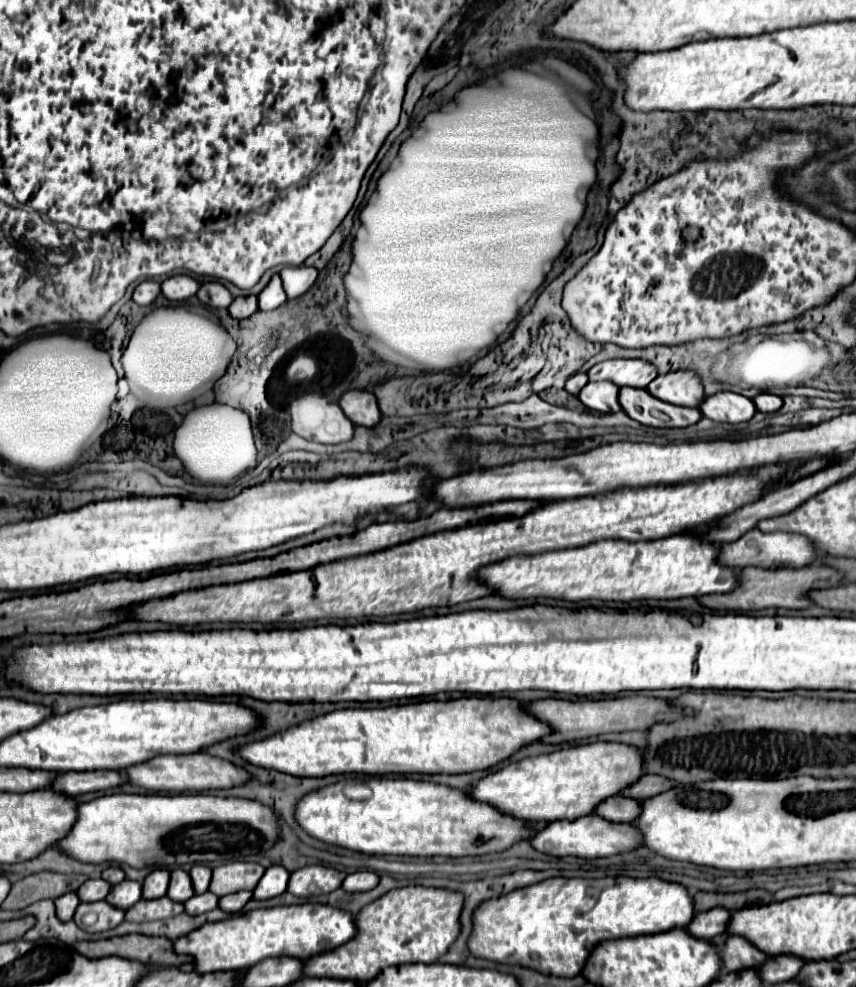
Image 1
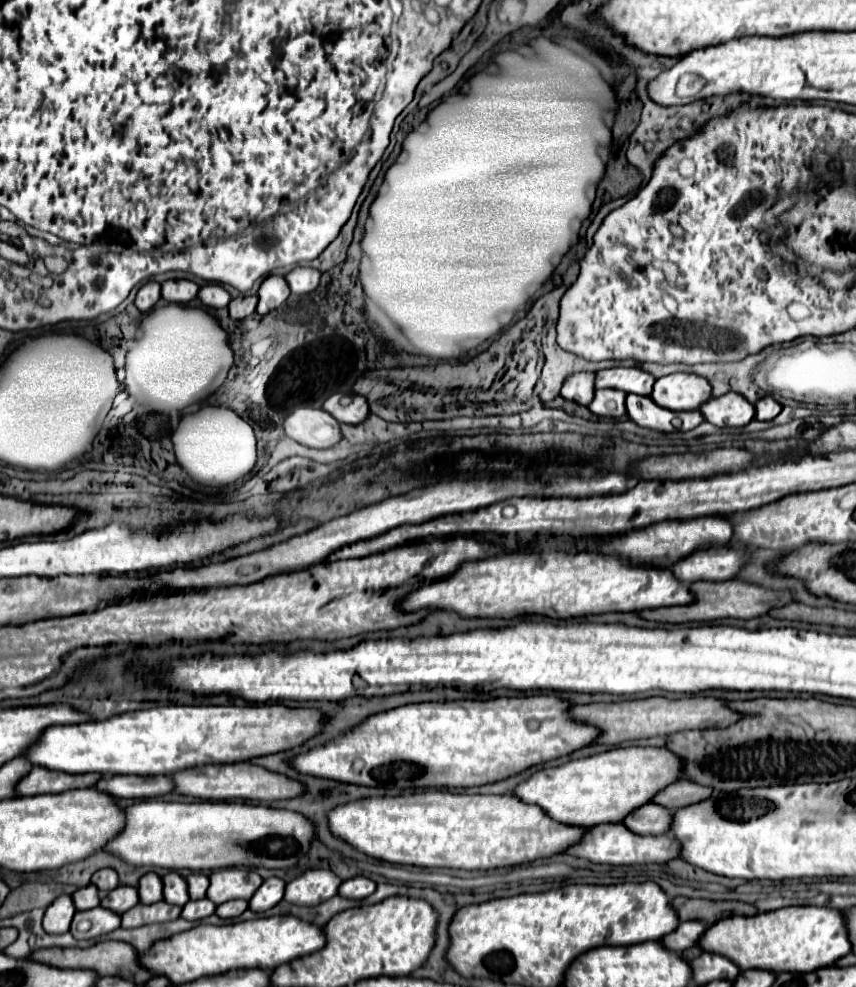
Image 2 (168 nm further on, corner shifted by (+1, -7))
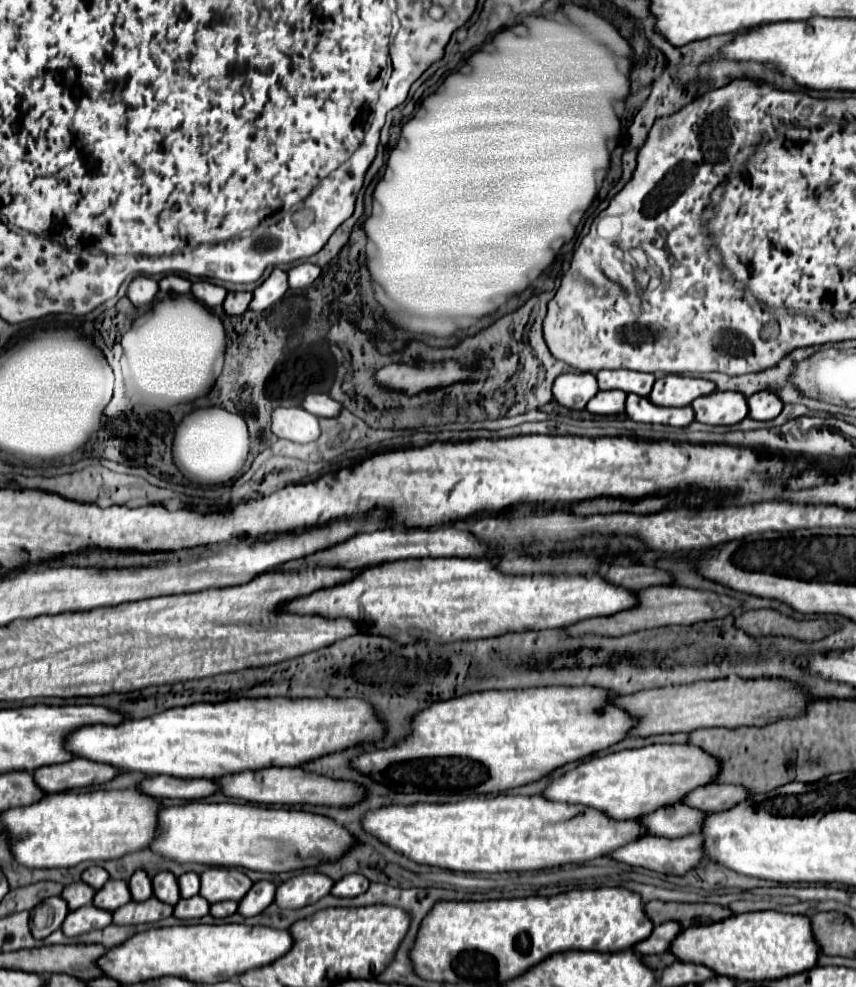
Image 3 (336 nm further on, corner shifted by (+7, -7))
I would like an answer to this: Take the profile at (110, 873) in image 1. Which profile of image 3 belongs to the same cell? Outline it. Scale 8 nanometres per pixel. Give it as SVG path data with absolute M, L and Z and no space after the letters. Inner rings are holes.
M89 867L87 871L83 871L83 875L81 875L81 879L87 883L87 885L91 885L95 891L99 891L107 881L109 881L109 873L103 869L103 867Z

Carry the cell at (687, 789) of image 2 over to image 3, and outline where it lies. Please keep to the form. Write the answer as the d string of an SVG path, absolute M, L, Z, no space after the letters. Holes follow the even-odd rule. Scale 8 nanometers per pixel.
M709 783L703 787L693 789L683 797L683 803L695 809L703 809L713 813L715 809L727 809L727 805L733 805L735 801L743 801L747 797L747 791L739 785L719 785Z

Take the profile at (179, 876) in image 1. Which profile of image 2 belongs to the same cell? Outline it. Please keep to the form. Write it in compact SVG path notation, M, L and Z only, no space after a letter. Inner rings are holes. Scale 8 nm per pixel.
M171 871L163 877L163 899L169 901L171 905L179 905L183 907L189 901L189 893L187 893L187 881Z

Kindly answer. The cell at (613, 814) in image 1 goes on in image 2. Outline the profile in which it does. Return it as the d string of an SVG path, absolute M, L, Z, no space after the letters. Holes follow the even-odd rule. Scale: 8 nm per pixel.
M647 803L641 809L635 809L633 813L629 813L623 823L627 825L627 829L633 829L633 833L665 835L665 833L669 833L671 815L673 815L671 809Z

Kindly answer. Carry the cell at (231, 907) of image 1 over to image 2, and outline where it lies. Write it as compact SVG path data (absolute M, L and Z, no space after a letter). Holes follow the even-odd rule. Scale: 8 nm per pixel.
M235 899L235 901L227 901L227 903L219 905L217 915L221 919L231 919L231 917L239 917L245 909L247 909L247 901L245 899Z

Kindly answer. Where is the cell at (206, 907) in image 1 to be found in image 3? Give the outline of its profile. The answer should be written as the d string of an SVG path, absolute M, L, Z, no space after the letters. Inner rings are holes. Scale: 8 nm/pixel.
M195 895L191 899L179 899L179 903L175 905L175 917L179 919L201 919L205 915L209 915L209 901L203 899L201 895Z

